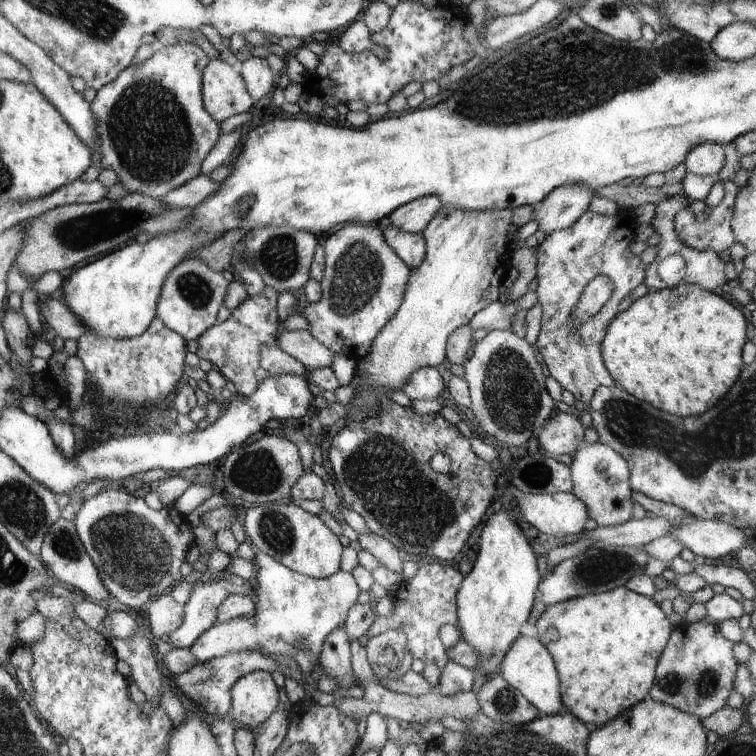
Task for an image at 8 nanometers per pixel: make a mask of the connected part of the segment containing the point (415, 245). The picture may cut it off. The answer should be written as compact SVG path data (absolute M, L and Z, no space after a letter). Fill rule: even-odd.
M387 223L384 227L384 236L395 249L395 252L403 259L404 264L411 270L416 270L422 260L426 258L426 244L421 234L410 234L404 230L398 230Z

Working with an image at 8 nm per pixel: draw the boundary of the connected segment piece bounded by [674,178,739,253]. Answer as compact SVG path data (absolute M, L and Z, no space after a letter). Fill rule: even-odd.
M733 178L724 183L725 195L721 202L712 207L704 222L696 220L690 208L680 210L674 218L676 238L696 250L724 252L736 243L732 228L734 204L739 186Z

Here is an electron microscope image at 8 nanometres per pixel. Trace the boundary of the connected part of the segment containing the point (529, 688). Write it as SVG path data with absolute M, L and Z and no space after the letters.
M520 636L520 640L515 640L504 655L499 673L508 684L519 689L539 709L539 712L544 712L546 715L568 713L567 705L563 701L562 681L555 667L555 659L539 638Z

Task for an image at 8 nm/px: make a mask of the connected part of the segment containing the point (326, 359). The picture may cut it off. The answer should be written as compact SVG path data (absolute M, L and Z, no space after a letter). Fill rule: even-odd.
M297 328L294 331L284 329L284 332L279 332L278 344L284 352L302 362L307 370L332 366L336 356L304 328Z

